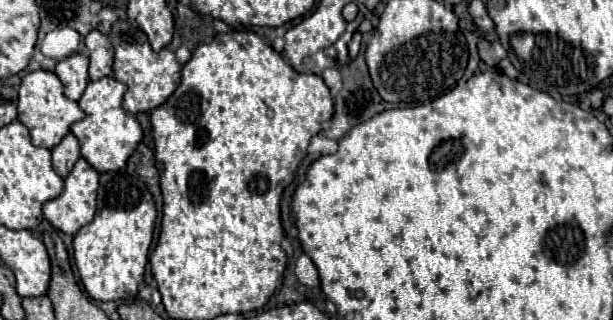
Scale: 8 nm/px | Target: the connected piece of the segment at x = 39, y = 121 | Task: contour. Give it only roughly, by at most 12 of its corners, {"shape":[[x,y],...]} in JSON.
{"shape":[[54,72],[18,88],[18,120],[54,148],[86,114]]}

